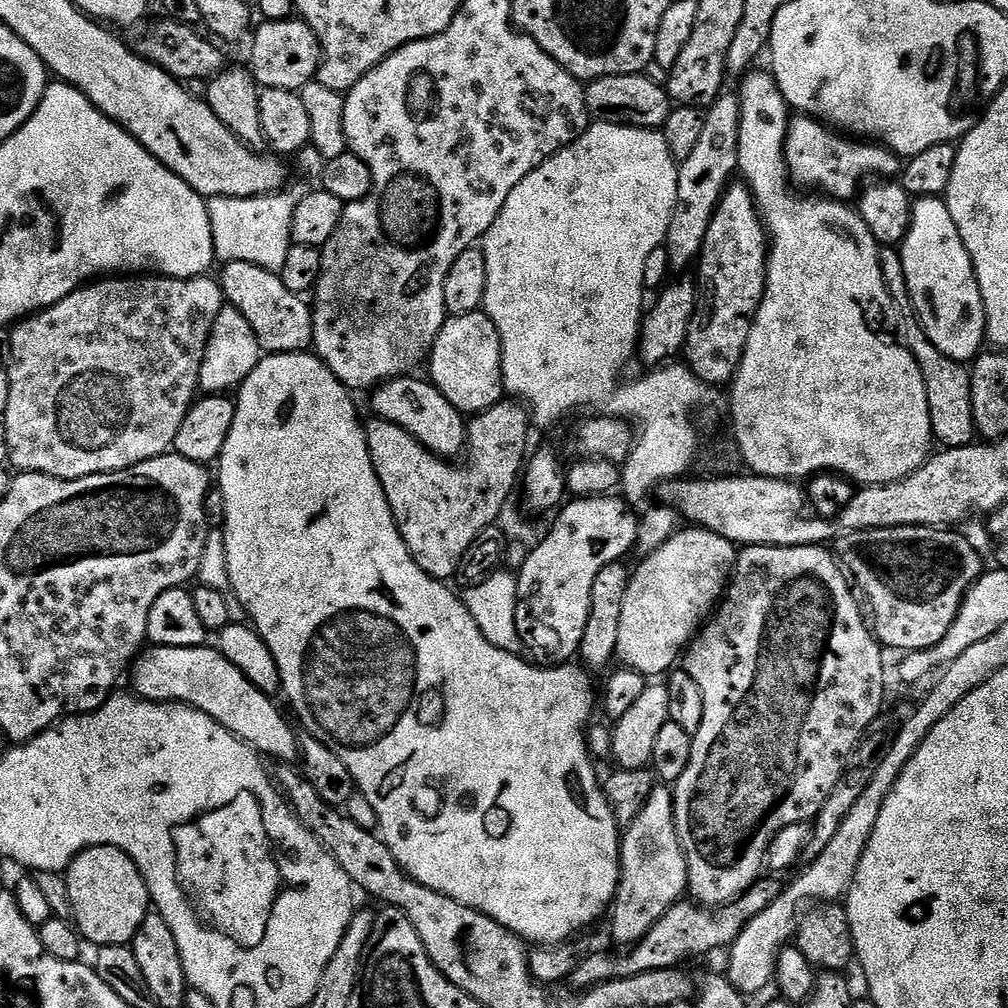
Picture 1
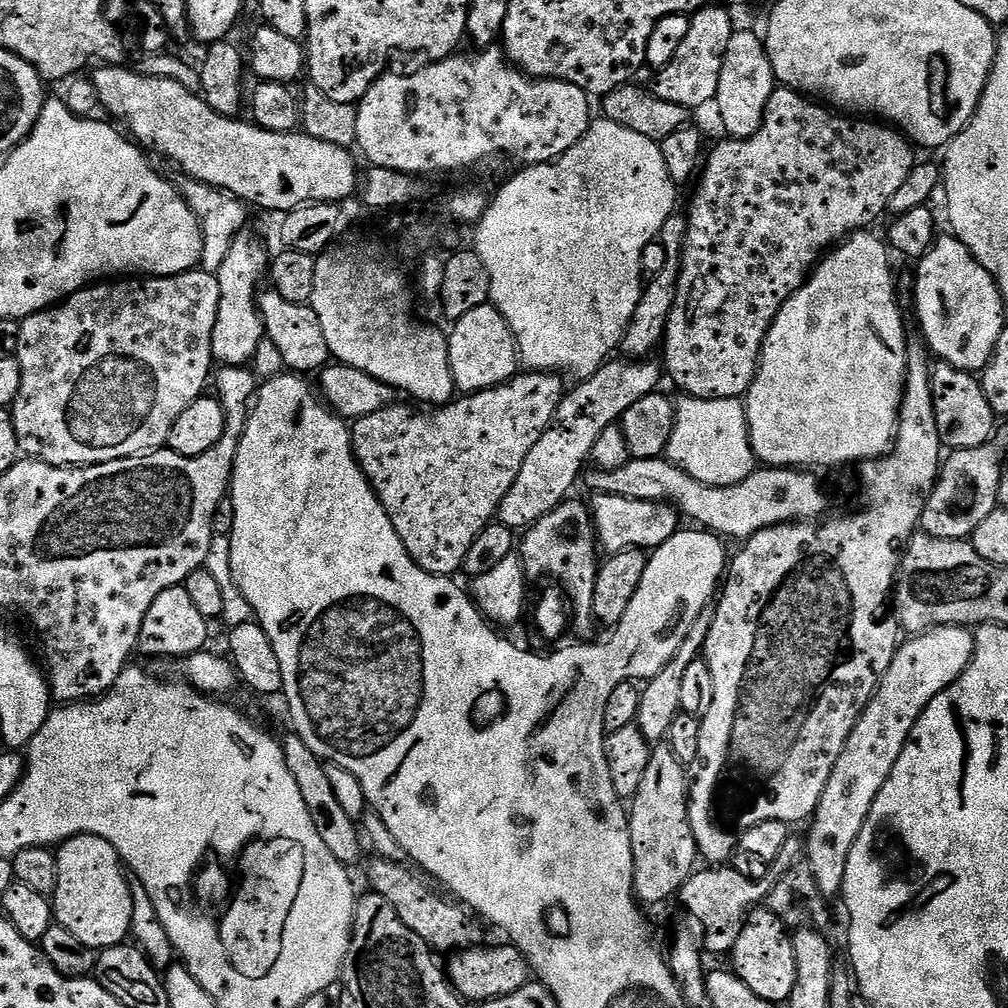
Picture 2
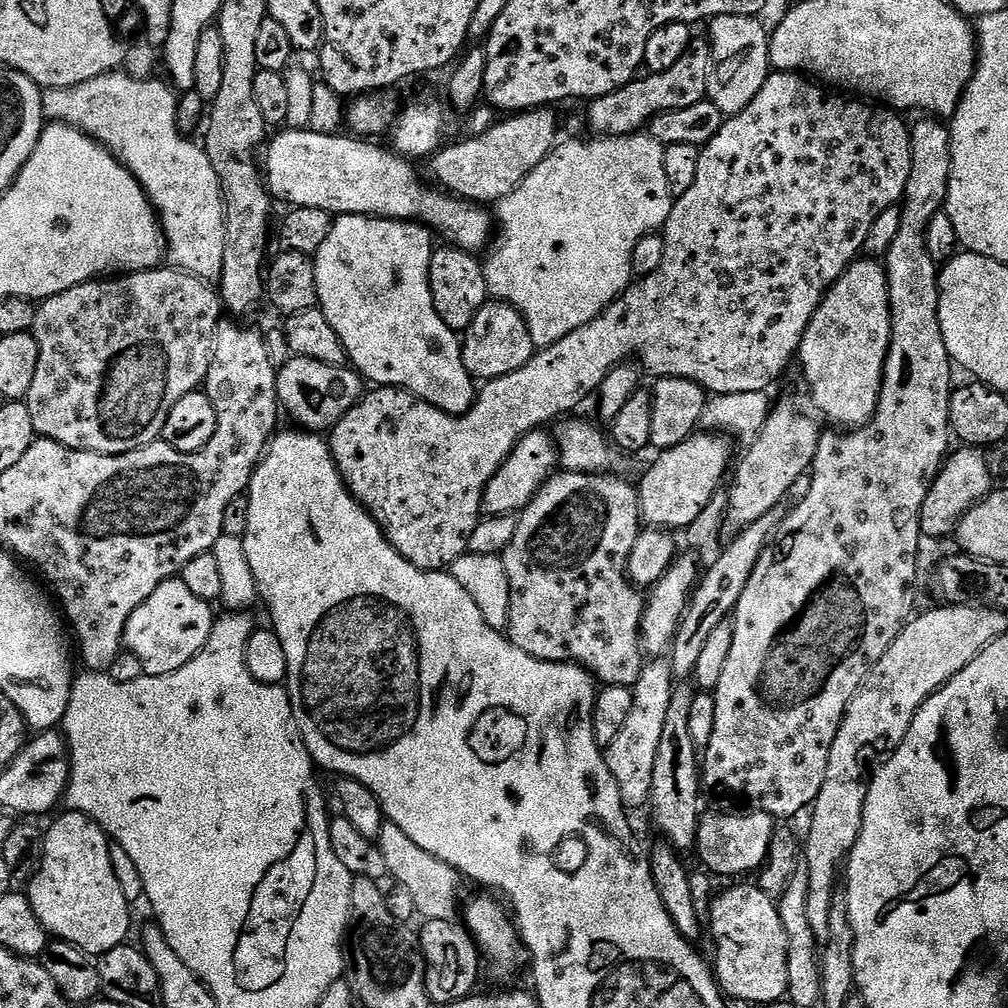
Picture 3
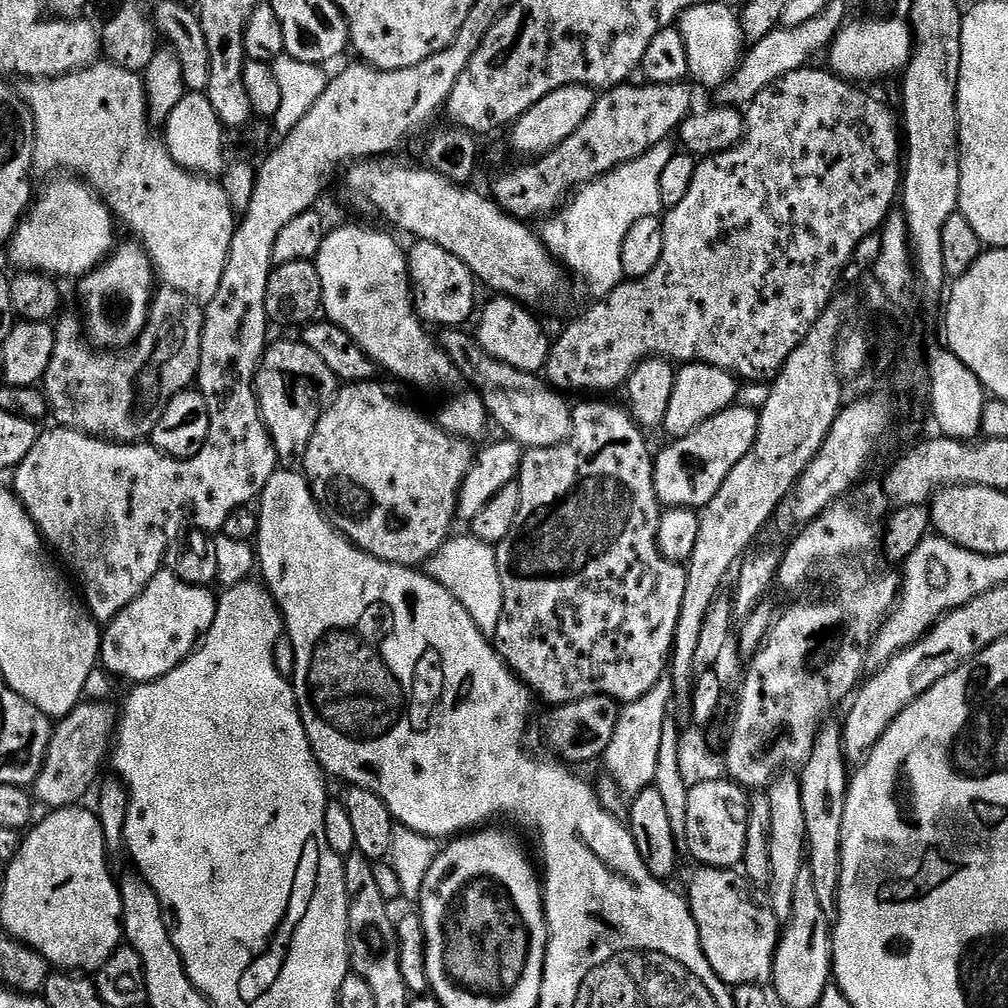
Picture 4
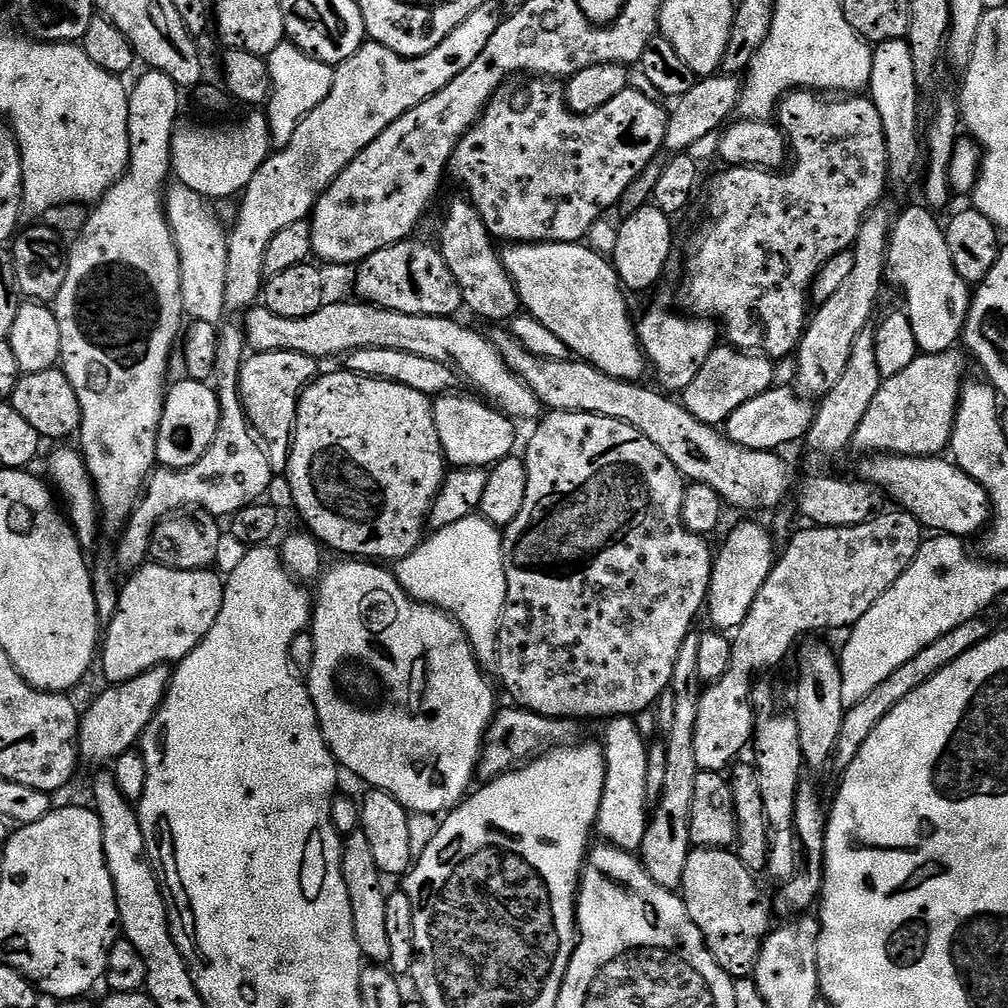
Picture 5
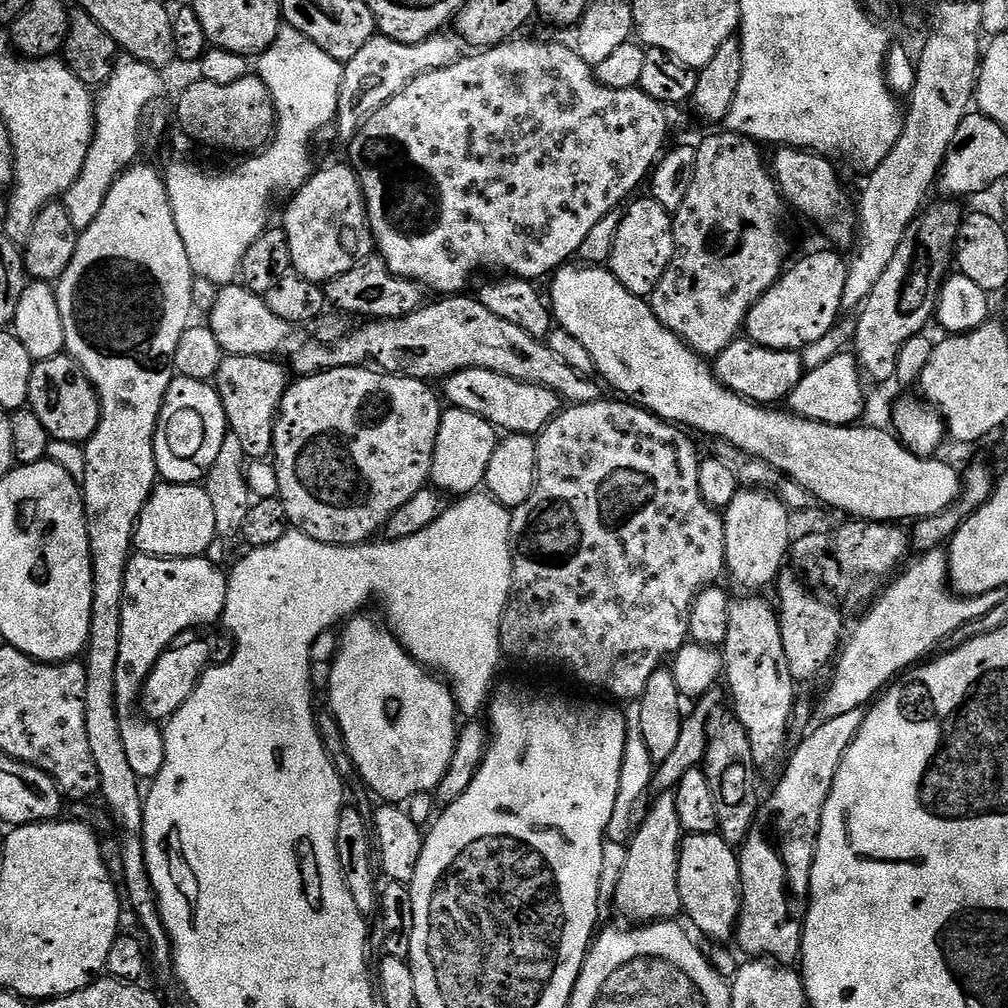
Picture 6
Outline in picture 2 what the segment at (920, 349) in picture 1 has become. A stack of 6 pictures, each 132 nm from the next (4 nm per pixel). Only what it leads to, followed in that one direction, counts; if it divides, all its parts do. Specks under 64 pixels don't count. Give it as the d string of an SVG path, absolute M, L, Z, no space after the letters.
M937 363L932 370L932 393L940 443L945 449L977 448L995 437L996 411L986 402L986 394L973 373L958 370L953 364Z

